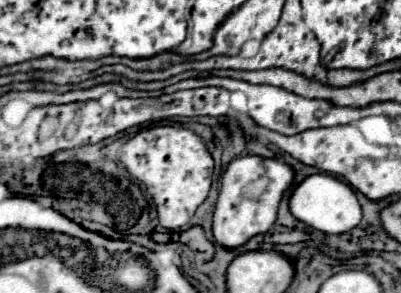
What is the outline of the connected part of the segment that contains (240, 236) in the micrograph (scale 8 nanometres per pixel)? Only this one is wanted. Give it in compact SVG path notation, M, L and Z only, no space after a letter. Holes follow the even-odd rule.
M240 156L230 162L222 176L222 188L214 210L214 238L220 246L234 250L258 234L266 234L276 222L278 204L294 180L294 170L280 162L260 156ZM248 194L260 194L250 198Z

